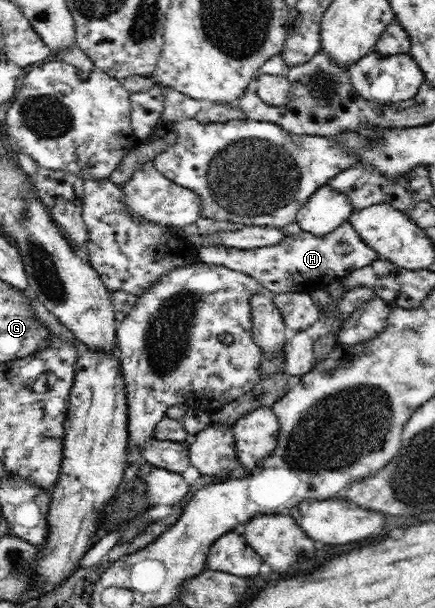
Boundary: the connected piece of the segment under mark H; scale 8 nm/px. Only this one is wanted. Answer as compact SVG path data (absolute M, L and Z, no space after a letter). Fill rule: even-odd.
M349 221L337 226L325 236L300 231L296 235L283 237L279 244L269 247L240 250L223 245L197 245L197 248L201 263L243 272L274 295L284 292L315 292L334 281L342 280L353 270L359 270L378 260L377 252L365 245Z

